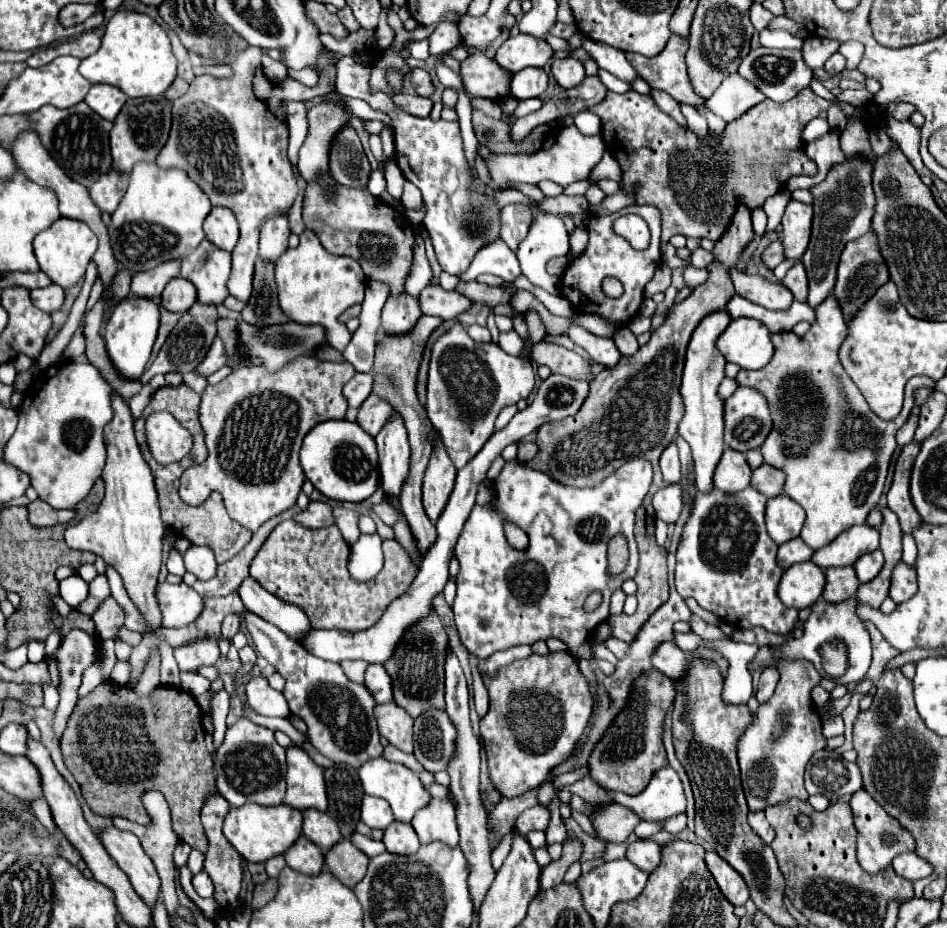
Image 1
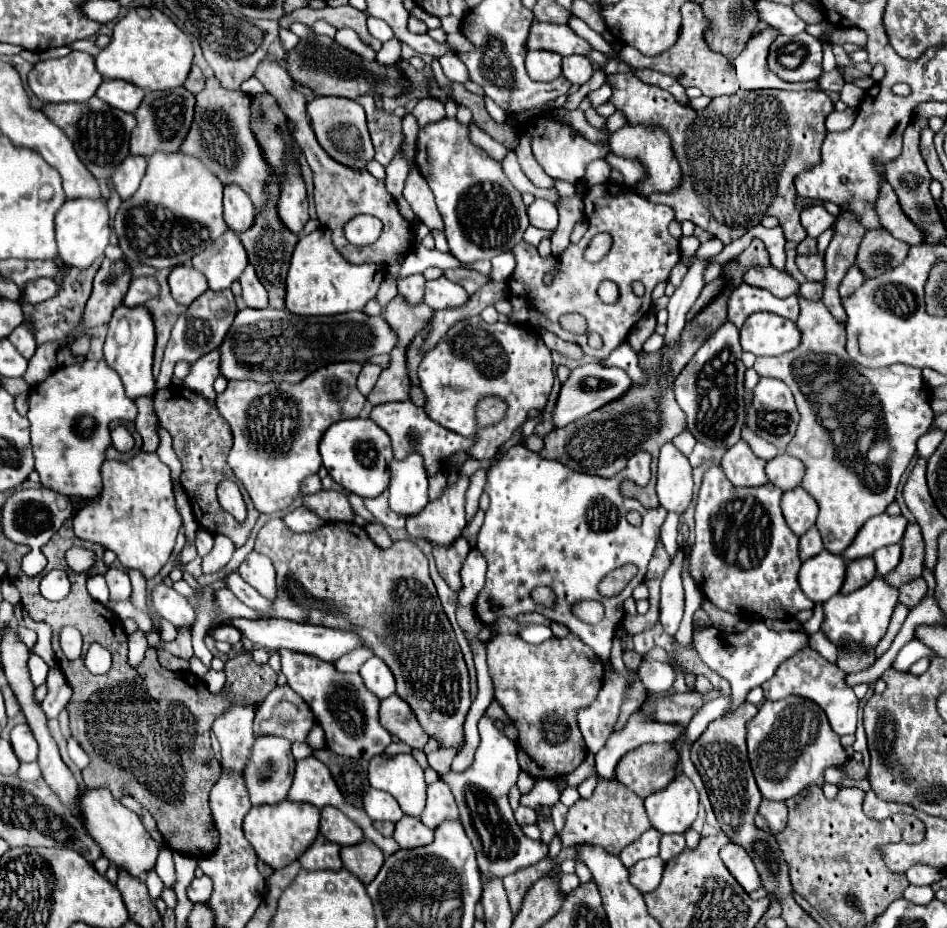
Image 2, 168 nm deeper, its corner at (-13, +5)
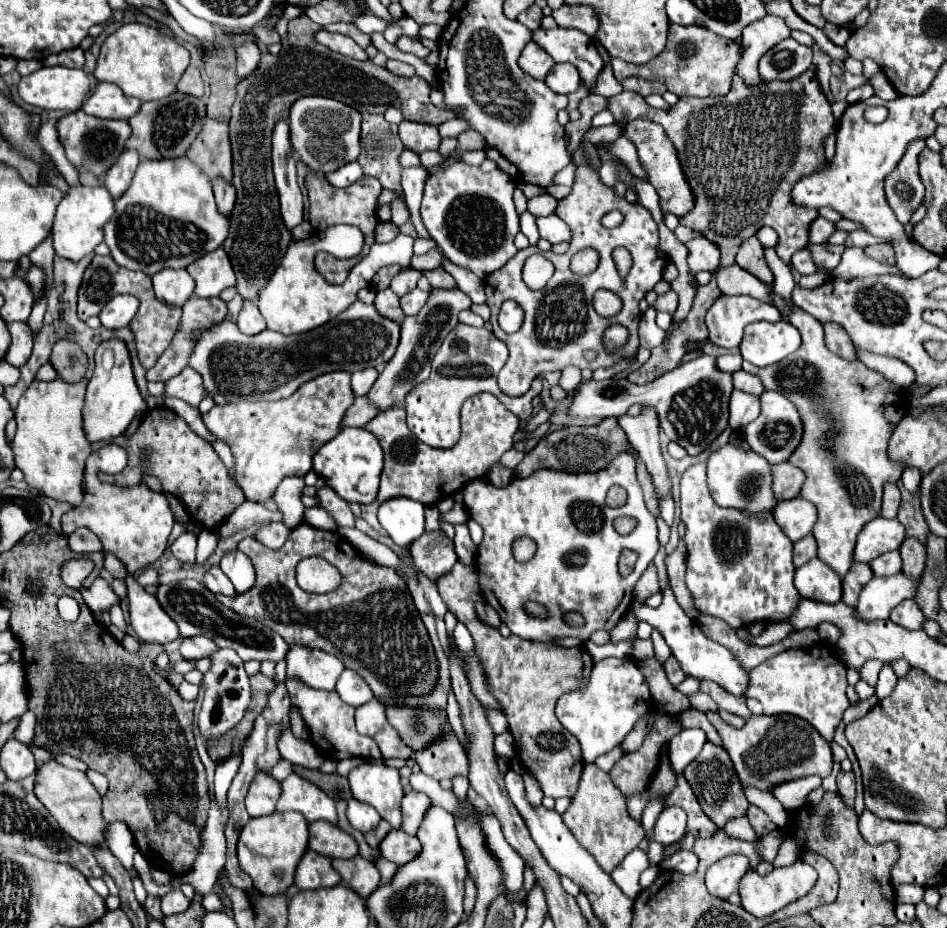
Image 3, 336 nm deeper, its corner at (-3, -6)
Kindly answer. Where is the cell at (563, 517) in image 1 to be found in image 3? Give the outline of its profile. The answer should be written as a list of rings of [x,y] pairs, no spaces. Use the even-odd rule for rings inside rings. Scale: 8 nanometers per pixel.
[[[620,454],[608,468],[596,474],[540,470],[526,478],[512,478],[510,484],[502,488],[496,488],[486,478],[476,478],[462,488],[462,494],[470,518],[484,530],[476,556],[480,590],[492,596],[496,602],[494,608],[510,632],[524,640],[548,642],[556,636],[572,636],[586,644],[592,632],[610,632],[620,616],[628,612],[634,584],[660,548],[656,518],[644,504],[636,480],[636,460],[630,454]],[[614,484],[628,492],[628,500],[622,508],[608,508],[604,502],[608,488]],[[618,516],[636,518],[636,528],[630,534],[620,536],[612,526]],[[516,538],[532,538],[538,546],[528,562],[514,560],[512,544]],[[624,548],[638,554],[636,566],[626,578],[618,574],[618,556]],[[526,600],[544,604],[548,608],[548,618],[538,620],[528,616],[522,610]],[[574,610],[586,618],[584,628],[570,628],[564,624],[564,612]]]

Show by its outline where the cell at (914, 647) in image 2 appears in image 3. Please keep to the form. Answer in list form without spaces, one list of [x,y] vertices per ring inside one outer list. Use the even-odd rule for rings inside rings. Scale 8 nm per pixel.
[[[884,664],[884,666],[882,666],[882,670],[880,670],[878,684],[876,684],[876,696],[878,696],[880,700],[882,700],[882,698],[886,698],[886,696],[894,690],[896,682],[898,682],[898,676],[896,676],[894,668],[892,668],[890,664]]]

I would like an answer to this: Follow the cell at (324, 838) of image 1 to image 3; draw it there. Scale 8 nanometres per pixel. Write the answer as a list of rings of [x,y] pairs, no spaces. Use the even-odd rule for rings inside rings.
[[[316,820],[310,824],[308,848],[330,858],[354,858],[358,854],[356,840],[326,820]]]

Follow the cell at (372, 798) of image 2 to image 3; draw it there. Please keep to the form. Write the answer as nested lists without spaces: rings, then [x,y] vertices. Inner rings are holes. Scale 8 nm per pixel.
[[[352,798],[348,802],[348,820],[356,830],[370,832],[372,828],[376,828],[380,824],[382,816],[370,804],[364,804],[364,802],[358,802]]]

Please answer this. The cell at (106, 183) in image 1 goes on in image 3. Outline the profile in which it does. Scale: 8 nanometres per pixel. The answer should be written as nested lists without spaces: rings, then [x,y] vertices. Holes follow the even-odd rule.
[[[126,150],[120,156],[120,160],[106,172],[104,186],[108,188],[108,192],[114,200],[120,198],[130,188],[138,164],[140,164],[140,156],[136,156],[136,152],[132,152],[132,150]]]

